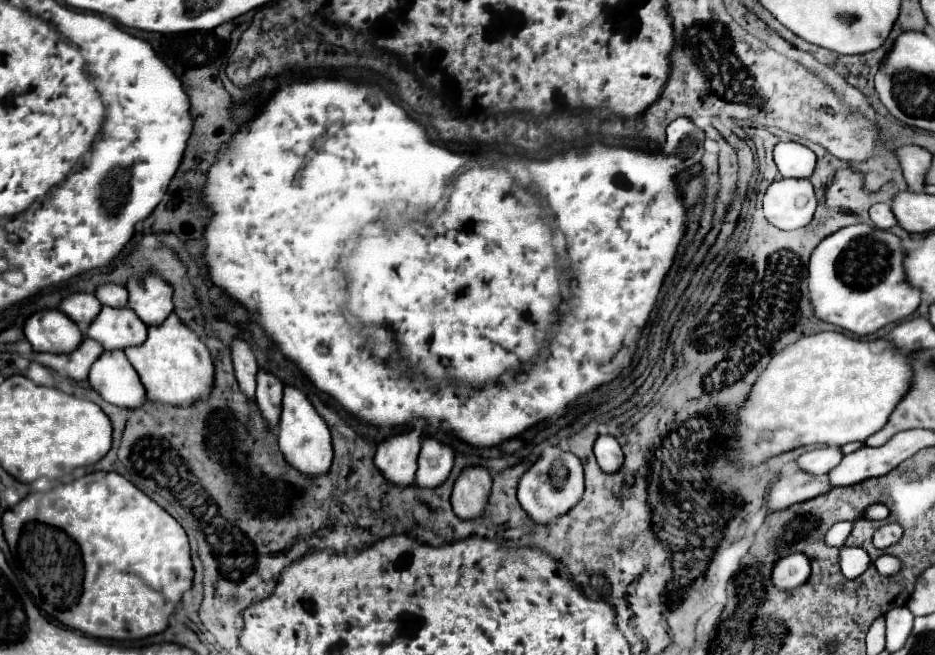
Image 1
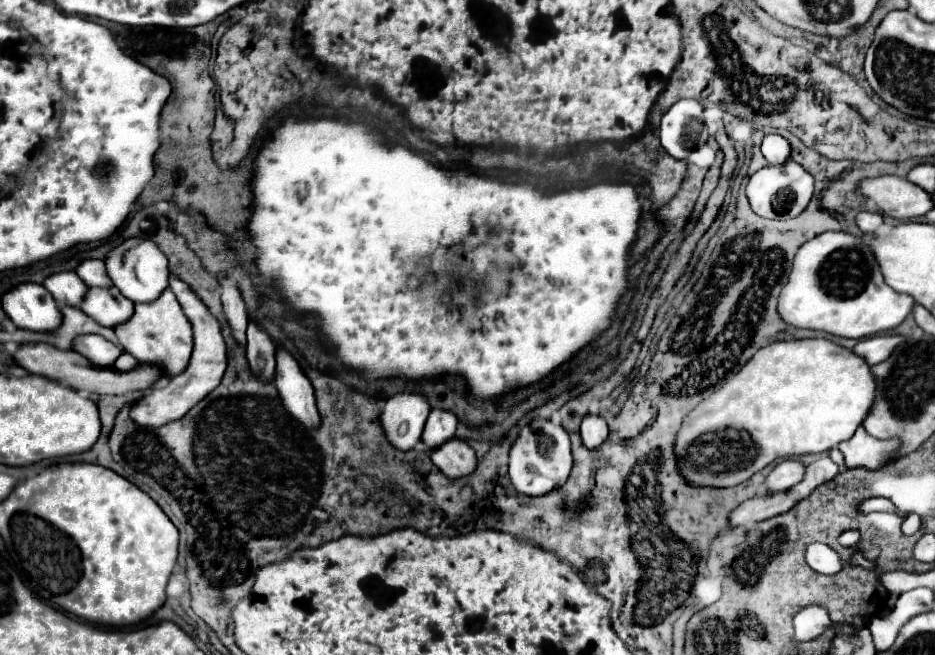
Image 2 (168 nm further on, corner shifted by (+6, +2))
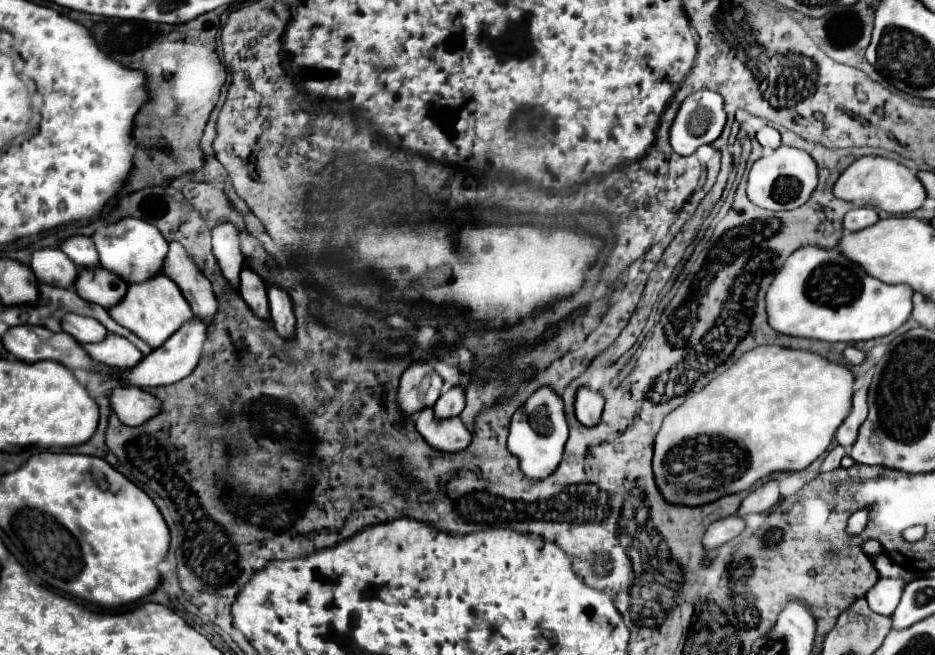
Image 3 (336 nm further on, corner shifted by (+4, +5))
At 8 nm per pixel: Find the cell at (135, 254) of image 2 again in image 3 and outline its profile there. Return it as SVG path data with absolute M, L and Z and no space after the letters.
M126 216L114 224L108 224L104 230L98 230L94 236L96 250L100 254L100 264L110 268L122 276L122 280L146 280L154 276L154 272L162 270L162 260L168 252L168 242L152 224Z

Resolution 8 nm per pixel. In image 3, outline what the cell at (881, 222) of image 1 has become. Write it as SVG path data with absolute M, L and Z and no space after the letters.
M854 208L854 210L850 210L844 216L842 226L848 232L856 232L856 230L862 230L862 228L866 228L870 224L876 224L878 220L880 218L878 218L878 214L876 214L874 208Z

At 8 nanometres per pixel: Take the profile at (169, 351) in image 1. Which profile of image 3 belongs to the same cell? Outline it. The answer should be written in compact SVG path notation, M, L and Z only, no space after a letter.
M158 272L152 278L142 280L142 282L128 282L126 286L128 290L124 298L116 306L108 308L108 312L110 316L114 316L114 320L118 320L118 324L132 330L136 336L146 340L152 348L162 346L166 338L172 332L176 332L192 316L188 300L182 296L176 282L170 280L164 272Z

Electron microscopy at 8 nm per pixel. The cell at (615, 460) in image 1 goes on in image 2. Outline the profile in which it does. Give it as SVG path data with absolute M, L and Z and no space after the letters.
M586 415L582 421L582 427L580 427L580 433L582 433L584 445L588 449L596 449L608 439L608 425L602 417Z

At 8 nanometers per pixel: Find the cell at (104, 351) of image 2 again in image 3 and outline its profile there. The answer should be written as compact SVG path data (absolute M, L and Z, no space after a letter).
M66 312L66 316L62 316L62 330L82 344L104 340L104 336L108 334L106 328L96 318L80 316L74 312Z

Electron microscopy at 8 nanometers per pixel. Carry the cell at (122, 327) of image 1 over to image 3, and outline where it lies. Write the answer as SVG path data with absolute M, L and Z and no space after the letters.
M102 264L80 268L74 280L74 288L84 300L102 304L104 308L118 304L122 294L126 294L126 282L116 272L106 270Z

